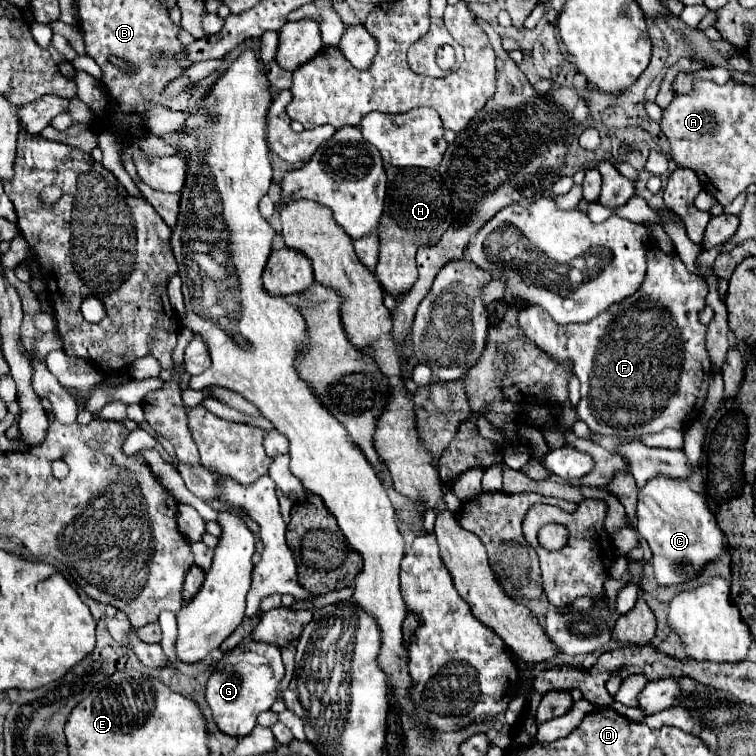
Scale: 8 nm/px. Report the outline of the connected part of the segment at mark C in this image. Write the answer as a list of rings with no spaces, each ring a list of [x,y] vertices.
[[[657,476],[639,488],[637,530],[653,550],[653,566],[657,582],[663,586],[691,580],[707,562],[715,560],[725,546],[723,532],[715,516],[709,512],[701,494],[689,488],[687,480]]]

